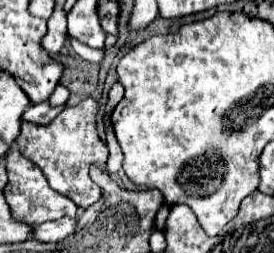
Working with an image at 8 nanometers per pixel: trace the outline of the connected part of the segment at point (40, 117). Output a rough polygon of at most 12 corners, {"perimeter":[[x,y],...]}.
{"perimeter":[[48,102],[26,108],[22,122],[48,124],[66,106],[52,108]]}

